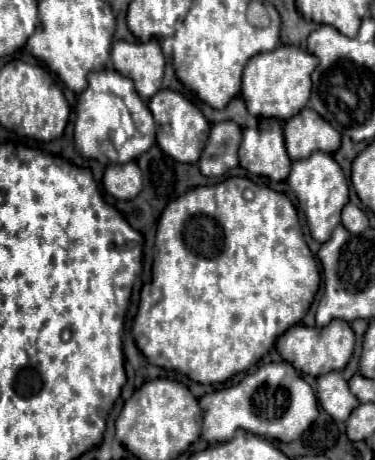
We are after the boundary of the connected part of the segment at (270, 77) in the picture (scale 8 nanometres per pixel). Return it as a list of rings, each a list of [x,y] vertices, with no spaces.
[[[291,44],[279,46],[273,52],[253,56],[245,66],[243,88],[241,88],[241,96],[247,104],[247,110],[253,116],[289,120],[289,116],[295,116],[309,100],[311,72],[315,66],[317,66],[317,56]]]

